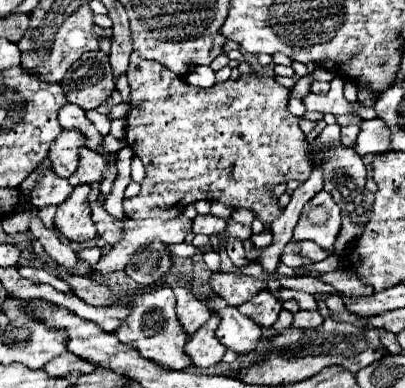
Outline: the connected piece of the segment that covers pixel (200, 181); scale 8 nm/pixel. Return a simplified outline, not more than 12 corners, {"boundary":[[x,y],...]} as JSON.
{"boundary":[[134,53],[134,219],[208,199],[284,211],[304,183],[290,91],[248,73],[202,89]]}

